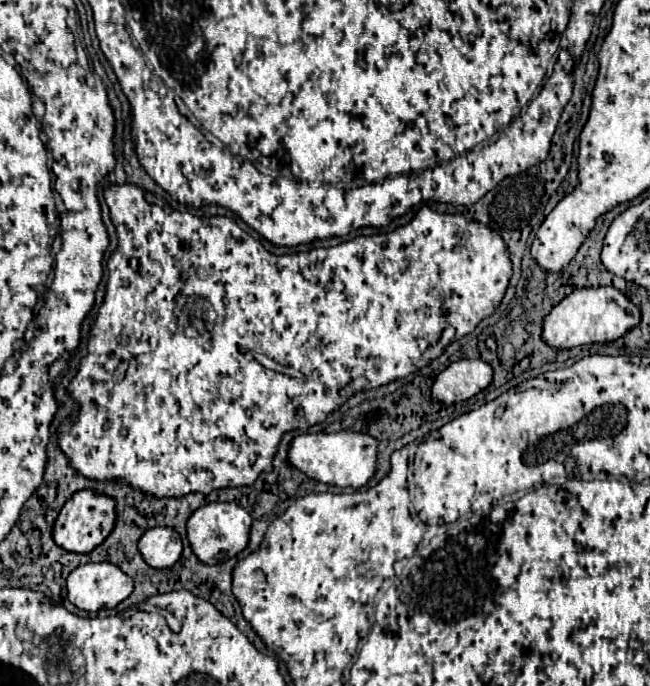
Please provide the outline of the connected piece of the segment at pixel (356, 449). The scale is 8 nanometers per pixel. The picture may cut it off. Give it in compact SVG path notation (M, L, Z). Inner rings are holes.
M338 431L338 433L306 433L296 437L288 449L290 463L308 477L338 485L338 487L364 487L378 471L378 441L366 433Z

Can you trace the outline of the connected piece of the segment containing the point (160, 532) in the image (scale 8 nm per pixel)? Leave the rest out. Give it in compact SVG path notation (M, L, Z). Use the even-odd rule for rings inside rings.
M170 527L148 529L138 543L144 561L154 569L172 567L182 555L180 535Z

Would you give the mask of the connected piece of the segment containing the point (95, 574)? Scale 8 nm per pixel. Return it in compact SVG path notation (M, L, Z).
M86 563L68 575L68 599L90 613L116 607L132 591L132 579L112 563Z

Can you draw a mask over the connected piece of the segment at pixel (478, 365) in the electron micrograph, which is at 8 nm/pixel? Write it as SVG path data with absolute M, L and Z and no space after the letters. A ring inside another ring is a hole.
M462 359L448 365L432 385L432 397L442 403L458 403L486 389L494 379L494 369L482 359Z

